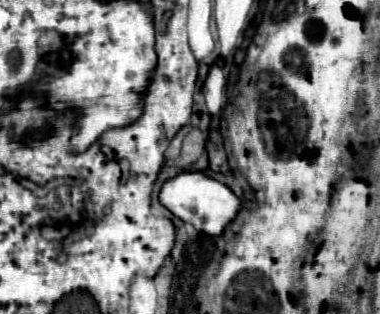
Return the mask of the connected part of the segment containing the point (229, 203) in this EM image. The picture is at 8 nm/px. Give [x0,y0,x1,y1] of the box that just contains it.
[158,171,240,235]

